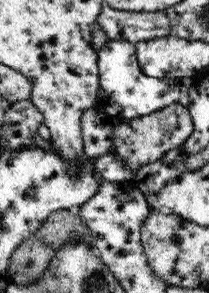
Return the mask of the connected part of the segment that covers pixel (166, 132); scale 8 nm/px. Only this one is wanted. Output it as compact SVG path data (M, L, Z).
M180 104L164 107L152 115L146 115L140 119L118 119L119 124L114 127L114 143L112 151L118 157L124 159L132 170L138 170L140 166L151 164L162 157L173 147L184 143L184 140L192 133L193 119L186 107Z

